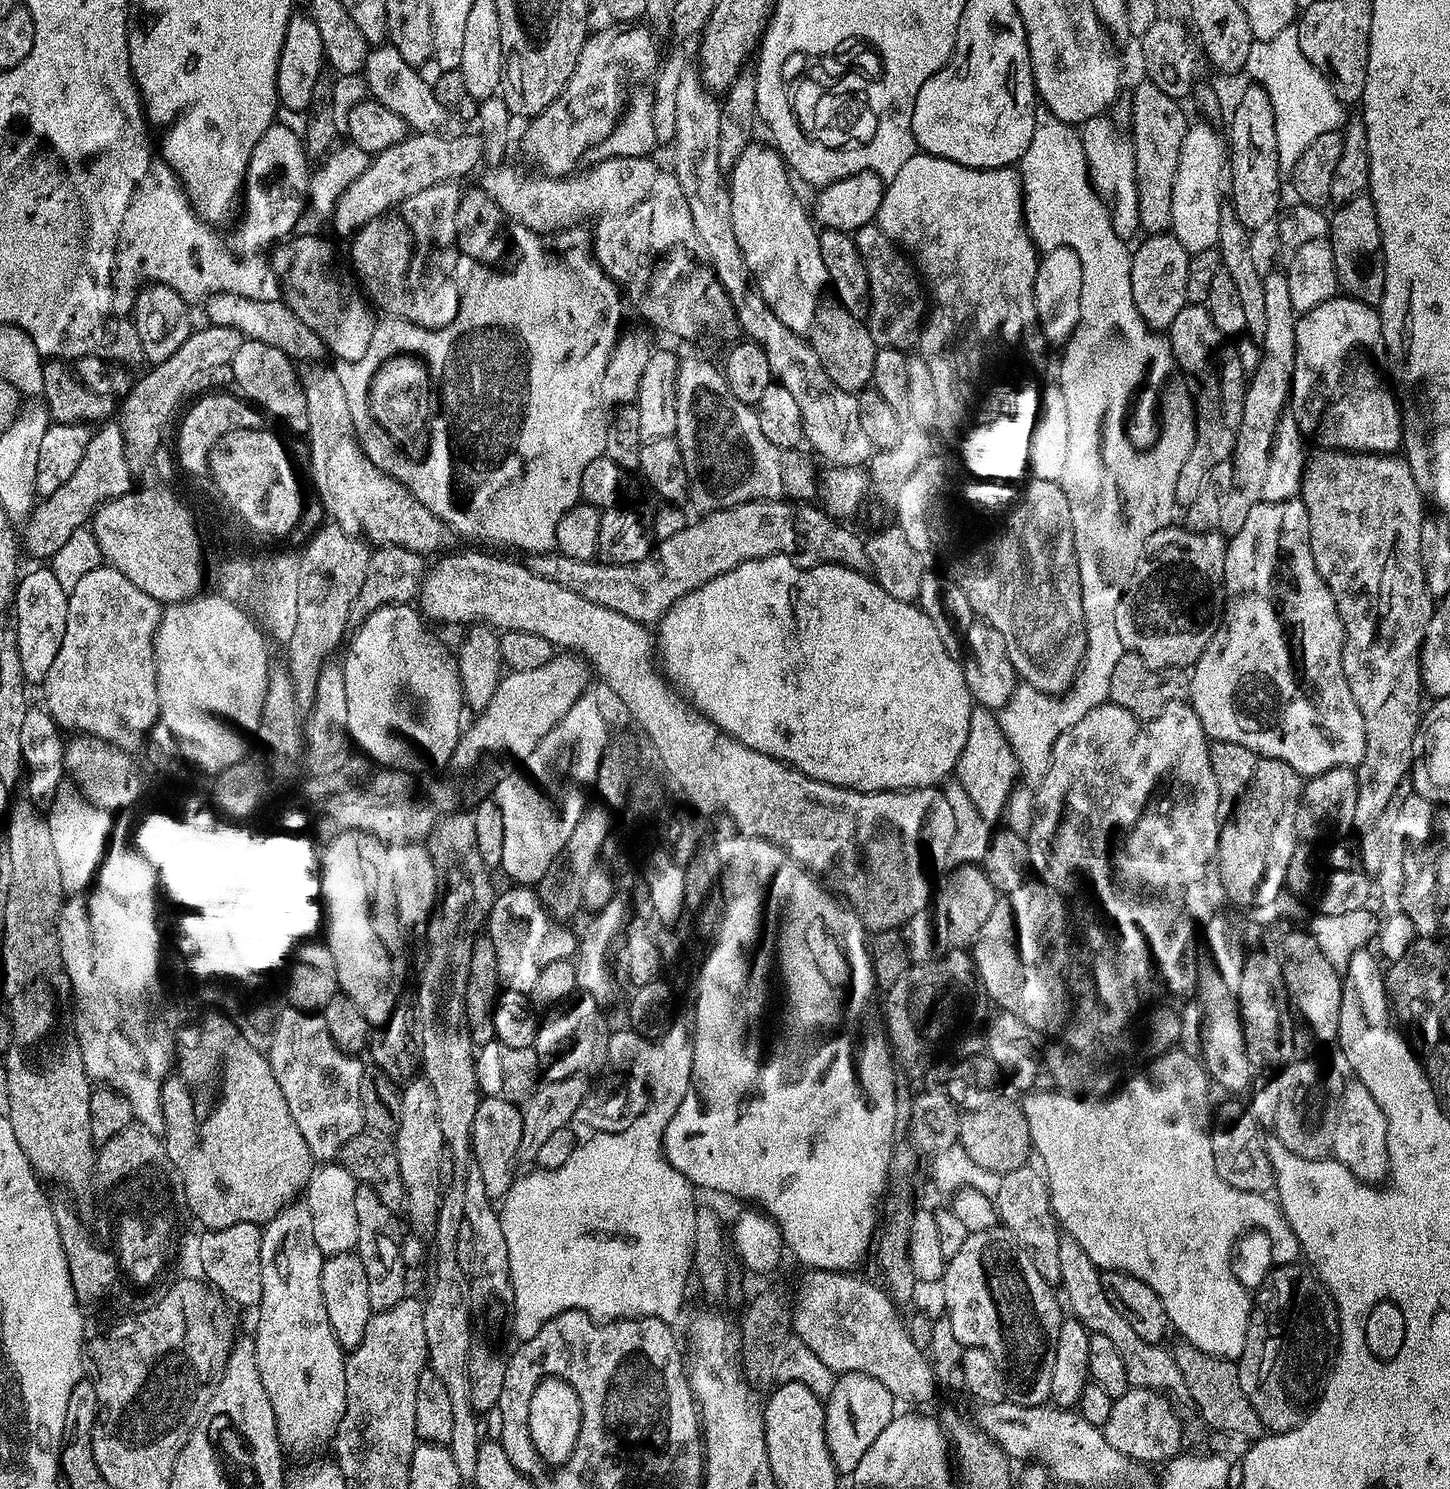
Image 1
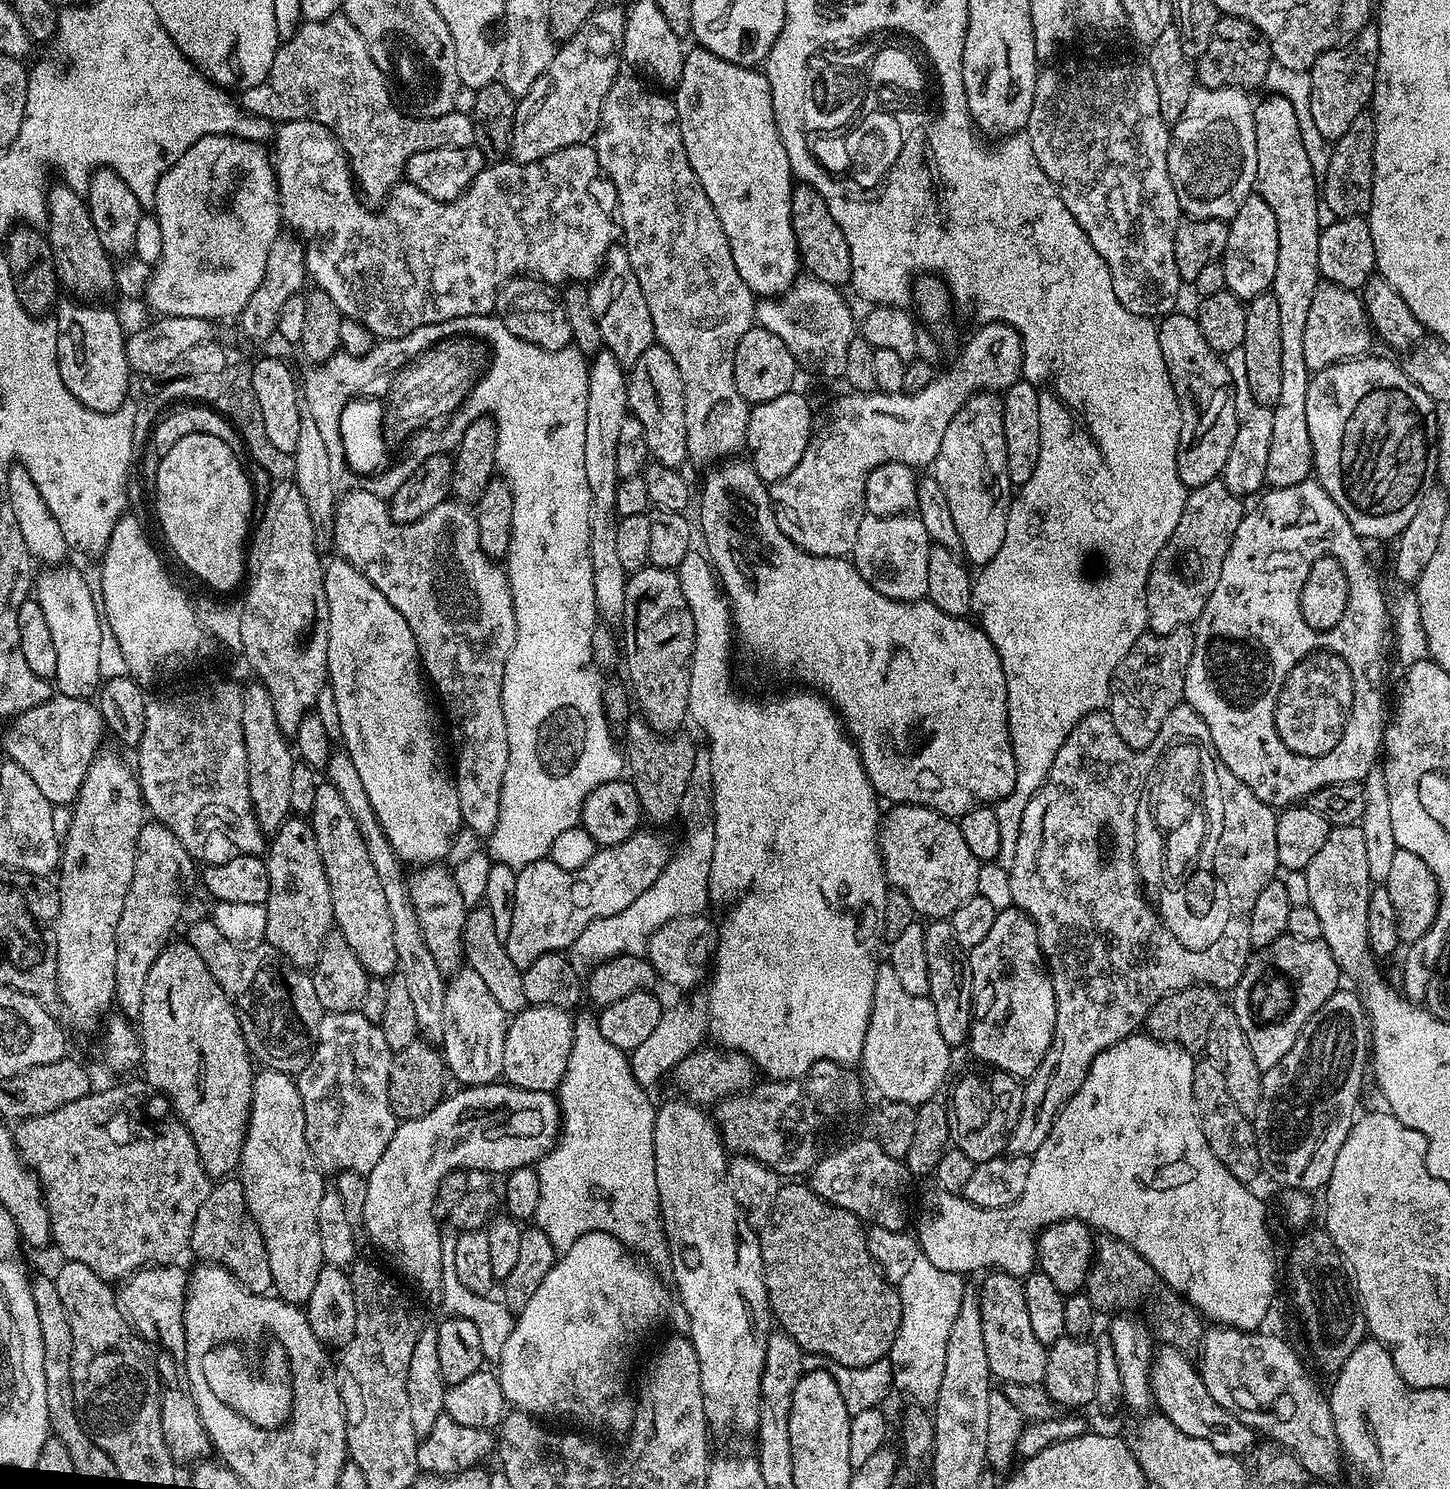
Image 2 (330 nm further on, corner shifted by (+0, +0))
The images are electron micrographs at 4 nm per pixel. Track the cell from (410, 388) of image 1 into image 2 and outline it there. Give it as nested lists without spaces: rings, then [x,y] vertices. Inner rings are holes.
[[[444,340],[434,344],[425,347],[421,356],[420,353],[413,355],[395,373],[397,376],[392,380],[384,408],[384,441],[389,449],[394,450],[407,436],[415,437],[415,432],[431,420],[451,417],[459,409],[456,407],[469,399],[490,360],[489,353],[484,353],[483,346],[476,340]]]

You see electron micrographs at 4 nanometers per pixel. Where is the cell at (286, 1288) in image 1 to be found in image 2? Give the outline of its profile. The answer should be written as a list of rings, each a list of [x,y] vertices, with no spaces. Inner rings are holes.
[[[257,1071],[252,1081],[252,1113],[248,1120],[248,1133],[244,1136],[238,1179],[244,1188],[248,1209],[252,1211],[264,1239],[275,1295],[287,1304],[297,1306],[307,1305],[314,1294],[314,1284],[318,1282],[320,1271],[326,1266],[322,1238],[318,1238],[318,1202],[322,1202],[322,1194],[326,1191],[326,1176],[312,1157],[305,1130],[306,1114],[297,1081],[286,1072]]]

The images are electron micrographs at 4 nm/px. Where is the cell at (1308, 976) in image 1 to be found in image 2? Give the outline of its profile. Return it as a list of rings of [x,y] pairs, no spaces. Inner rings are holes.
[[[1287,934],[1279,936],[1270,946],[1253,951],[1248,958],[1244,974],[1231,993],[1230,1007],[1238,1014],[1238,1022],[1248,1039],[1250,1052],[1254,1054],[1254,1062],[1258,1062],[1261,1070],[1278,1066],[1286,1054],[1290,1054],[1290,1046],[1298,1042],[1298,1034],[1310,1022],[1310,1018],[1341,987],[1342,973],[1334,954],[1324,944],[1323,939],[1303,940]]]

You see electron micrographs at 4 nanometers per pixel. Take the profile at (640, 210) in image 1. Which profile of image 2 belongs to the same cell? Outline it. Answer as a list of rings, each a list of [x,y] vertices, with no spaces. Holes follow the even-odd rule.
[[[312,120],[286,121],[276,129],[275,144],[274,167],[276,169],[276,190],[280,193],[280,215],[283,223],[287,227],[289,224],[288,228],[295,230],[299,239],[304,243],[305,266],[311,283],[316,283],[313,285],[332,299],[341,317],[360,321],[371,330],[373,336],[380,340],[400,340],[414,330],[427,329],[428,324],[444,324],[447,320],[460,320],[463,316],[482,316],[490,310],[493,311],[494,297],[498,289],[509,278],[523,273],[520,272],[523,268],[529,268],[532,271],[529,273],[535,274],[549,285],[591,281],[599,273],[608,251],[618,240],[618,228],[613,217],[611,220],[607,210],[592,197],[592,168],[594,169],[596,150],[591,143],[566,146],[562,150],[554,150],[552,154],[546,154],[541,160],[525,164],[489,163],[456,200],[435,200],[430,198],[430,194],[418,190],[413,184],[401,182],[388,192],[383,201],[384,209],[380,213],[368,212],[367,206],[369,205],[358,195],[358,188],[354,183],[352,169],[348,163],[348,155],[344,152],[335,134],[326,126]]]

